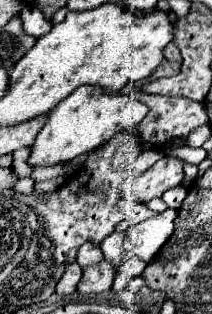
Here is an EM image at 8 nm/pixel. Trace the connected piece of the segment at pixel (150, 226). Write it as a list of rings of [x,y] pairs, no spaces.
[[[167,209],[167,211],[143,221],[143,223],[133,225],[127,231],[127,237],[133,243],[135,255],[139,259],[149,263],[157,255],[161,245],[173,233],[173,219],[175,219],[175,215],[177,215],[175,209]]]

